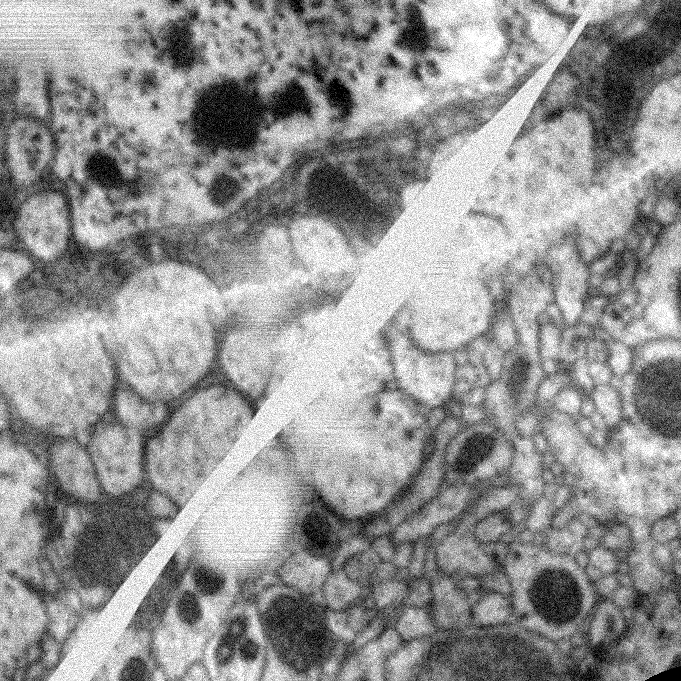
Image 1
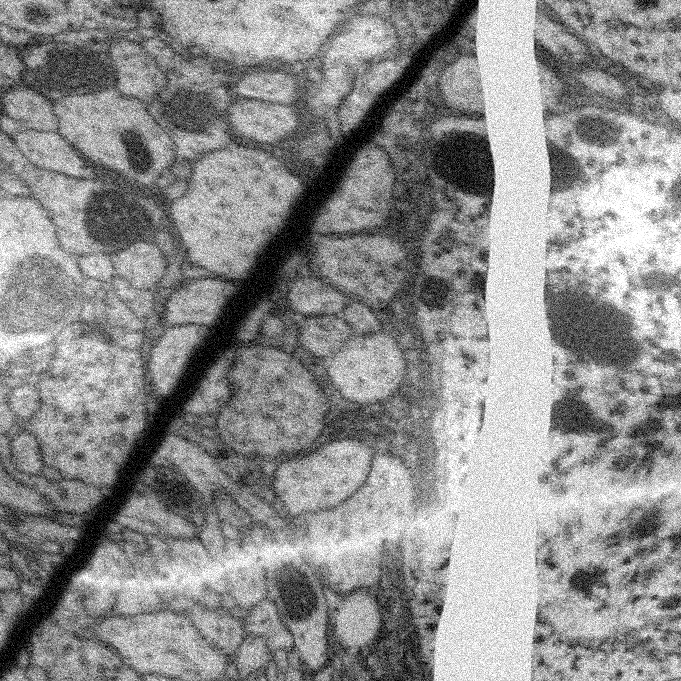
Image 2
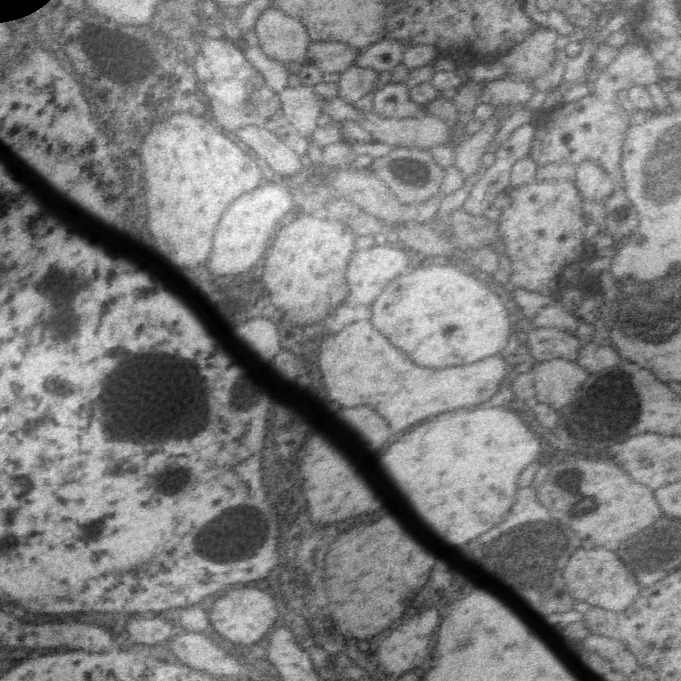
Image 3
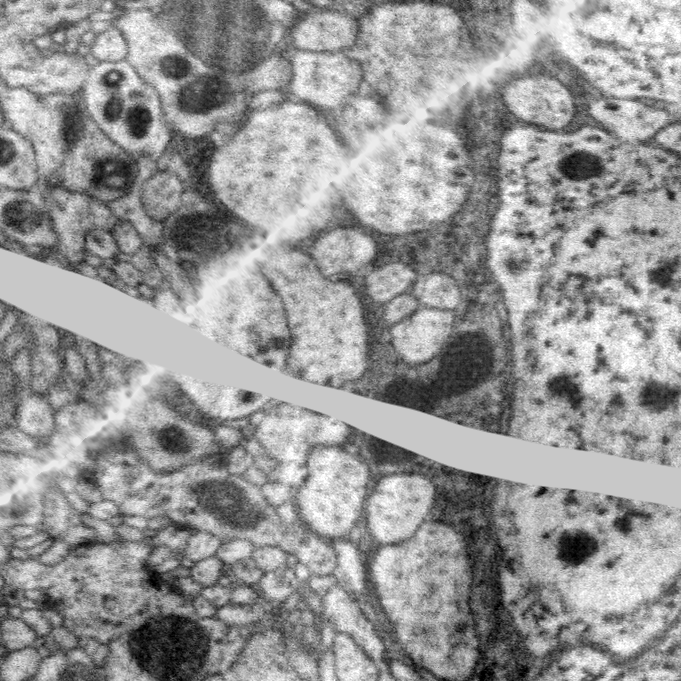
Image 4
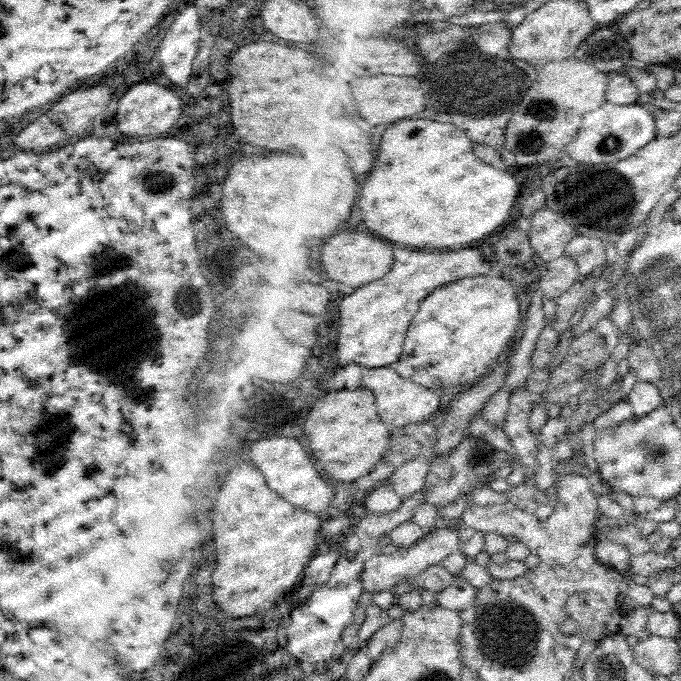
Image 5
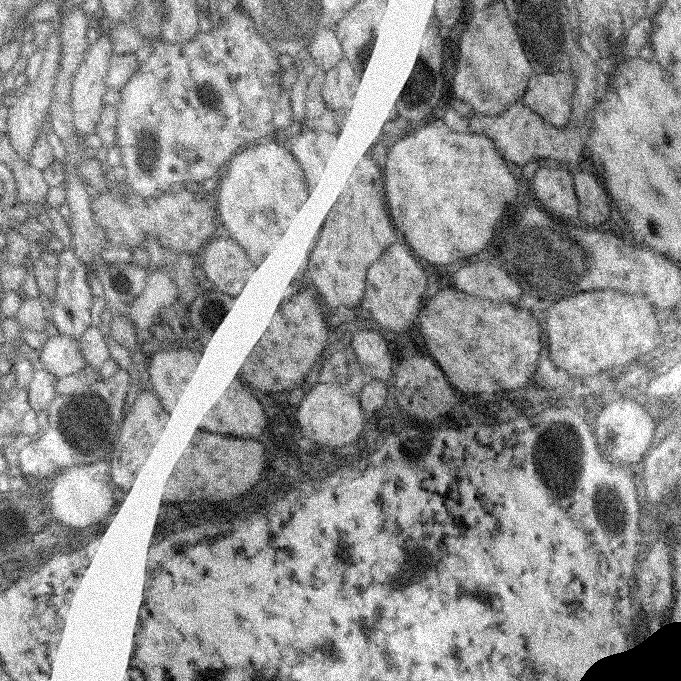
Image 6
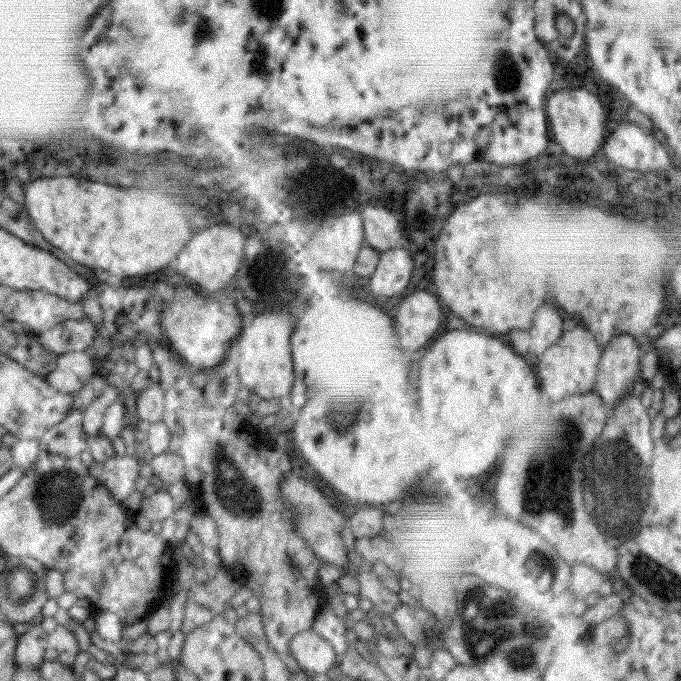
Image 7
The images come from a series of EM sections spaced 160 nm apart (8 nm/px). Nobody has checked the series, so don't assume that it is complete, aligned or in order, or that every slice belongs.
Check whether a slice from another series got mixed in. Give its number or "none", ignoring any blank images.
none

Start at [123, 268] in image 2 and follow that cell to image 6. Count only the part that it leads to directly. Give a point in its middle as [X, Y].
[343, 89]

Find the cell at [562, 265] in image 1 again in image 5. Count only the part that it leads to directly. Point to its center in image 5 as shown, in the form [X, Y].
[386, 572]

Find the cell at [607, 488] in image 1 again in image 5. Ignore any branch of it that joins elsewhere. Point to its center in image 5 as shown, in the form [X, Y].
[522, 636]

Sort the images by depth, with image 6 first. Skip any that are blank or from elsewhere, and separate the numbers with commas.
6, 2, 3, 5, 1, 4, 7

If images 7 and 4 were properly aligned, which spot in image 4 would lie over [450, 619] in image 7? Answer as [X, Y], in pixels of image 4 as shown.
[87, 198]

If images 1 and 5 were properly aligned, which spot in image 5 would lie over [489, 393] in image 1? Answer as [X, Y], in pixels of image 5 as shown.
[432, 455]

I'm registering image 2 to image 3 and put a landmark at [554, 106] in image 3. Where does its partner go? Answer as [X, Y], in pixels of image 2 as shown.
[64, 524]

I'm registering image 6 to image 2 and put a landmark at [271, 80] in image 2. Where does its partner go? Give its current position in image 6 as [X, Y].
[605, 215]

